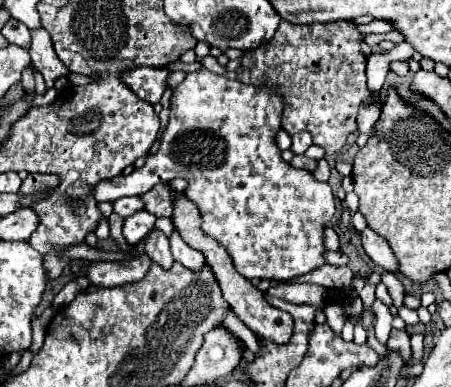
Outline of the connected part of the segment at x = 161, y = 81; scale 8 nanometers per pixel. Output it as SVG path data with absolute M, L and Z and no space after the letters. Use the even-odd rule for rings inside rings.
M133 68L121 74L123 82L143 100L157 104L163 96L163 92L167 90L167 76L169 70L167 68Z

